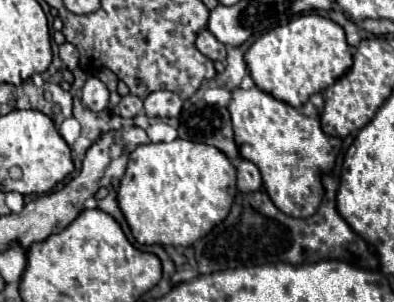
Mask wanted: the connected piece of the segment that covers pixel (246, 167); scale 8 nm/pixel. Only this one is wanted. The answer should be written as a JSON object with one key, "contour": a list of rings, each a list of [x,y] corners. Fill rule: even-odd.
{"contour":[[[241,160],[237,164],[237,188],[239,192],[255,192],[261,188],[261,174],[253,162]]]}

